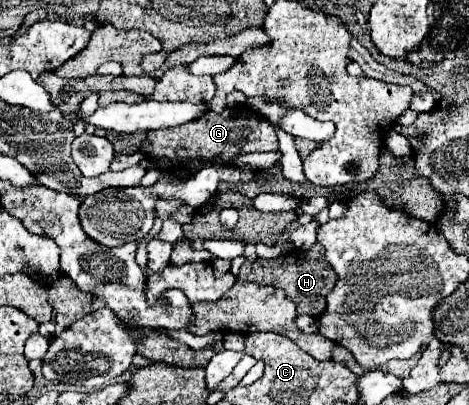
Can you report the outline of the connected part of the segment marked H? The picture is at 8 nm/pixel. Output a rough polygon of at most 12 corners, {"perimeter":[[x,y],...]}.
{"perimeter":[[323,247],[244,263],[241,281],[285,289],[321,317],[337,273]]}

